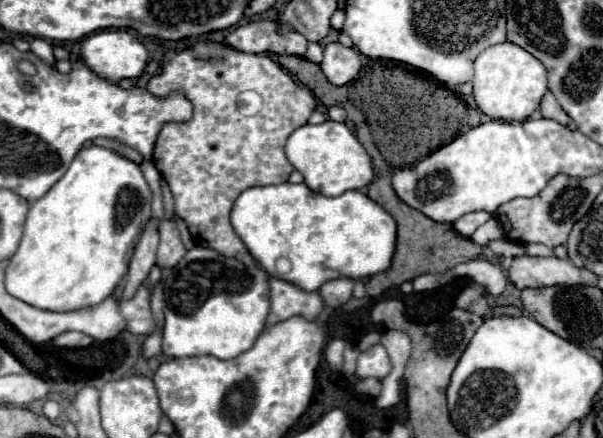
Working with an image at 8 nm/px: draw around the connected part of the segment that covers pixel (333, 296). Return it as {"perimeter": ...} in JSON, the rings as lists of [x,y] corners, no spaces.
{"perimeter":[[[334,278],[334,280],[328,280],[326,284],[322,284],[320,294],[322,294],[326,306],[338,308],[352,298],[352,288],[354,288],[352,278]]]}

